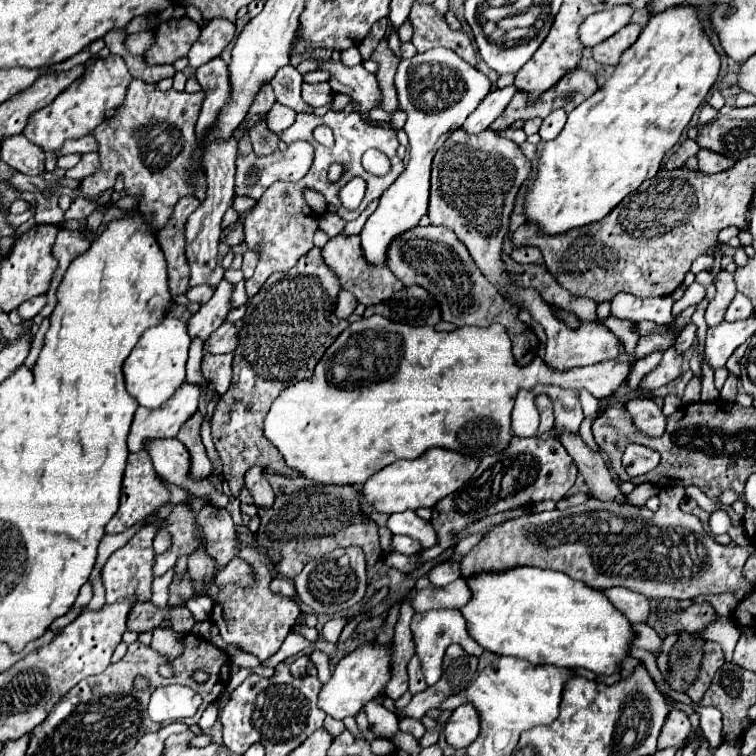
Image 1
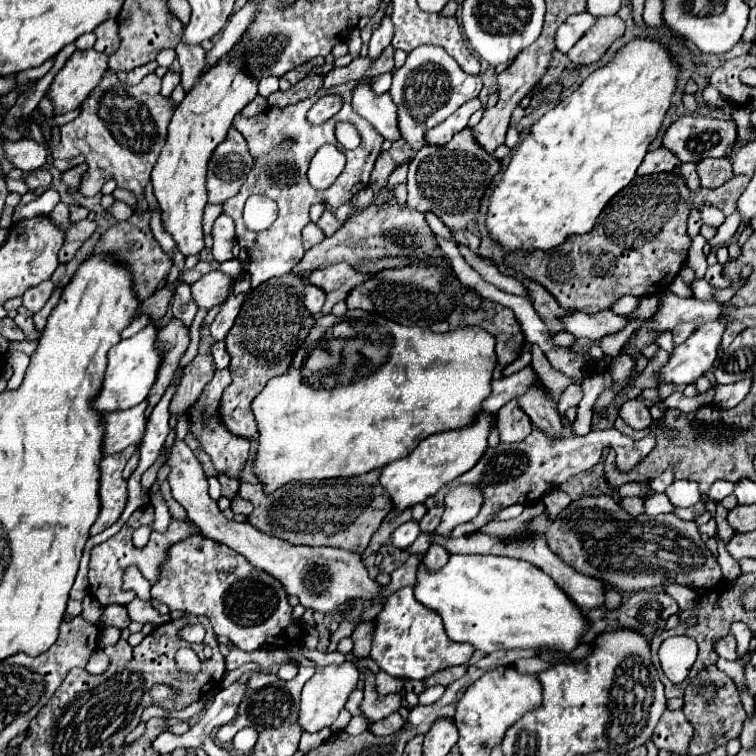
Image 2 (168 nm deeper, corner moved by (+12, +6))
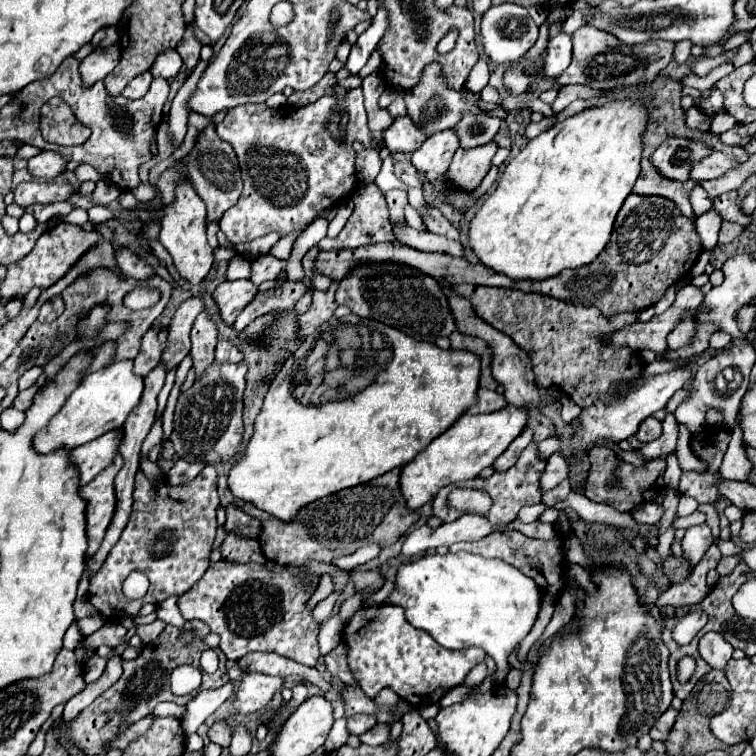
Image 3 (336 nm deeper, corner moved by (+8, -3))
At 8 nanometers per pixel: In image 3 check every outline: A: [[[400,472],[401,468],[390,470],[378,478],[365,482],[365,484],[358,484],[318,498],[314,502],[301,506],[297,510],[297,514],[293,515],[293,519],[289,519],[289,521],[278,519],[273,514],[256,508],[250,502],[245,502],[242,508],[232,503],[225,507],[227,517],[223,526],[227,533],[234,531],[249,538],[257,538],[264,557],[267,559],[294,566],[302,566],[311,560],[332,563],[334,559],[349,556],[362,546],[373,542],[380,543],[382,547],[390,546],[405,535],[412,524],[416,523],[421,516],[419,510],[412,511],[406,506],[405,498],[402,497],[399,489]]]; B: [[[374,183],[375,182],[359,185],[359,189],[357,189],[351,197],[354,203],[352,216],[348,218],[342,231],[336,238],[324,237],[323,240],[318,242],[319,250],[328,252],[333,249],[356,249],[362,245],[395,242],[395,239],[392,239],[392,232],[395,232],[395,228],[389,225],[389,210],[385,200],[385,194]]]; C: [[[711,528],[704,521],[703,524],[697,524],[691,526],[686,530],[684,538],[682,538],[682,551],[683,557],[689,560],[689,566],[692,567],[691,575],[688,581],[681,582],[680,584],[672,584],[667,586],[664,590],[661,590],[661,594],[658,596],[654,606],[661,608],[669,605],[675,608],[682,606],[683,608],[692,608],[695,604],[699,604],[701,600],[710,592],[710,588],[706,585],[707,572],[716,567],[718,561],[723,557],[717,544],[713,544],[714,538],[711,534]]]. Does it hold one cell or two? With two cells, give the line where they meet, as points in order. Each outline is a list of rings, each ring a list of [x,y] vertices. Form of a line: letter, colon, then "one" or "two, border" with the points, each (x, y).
A: two, border (243, 507), (247, 513), (259, 522), (260, 531), (257, 536), (258, 538)
B: one
C: two, border (712, 544), (705, 550), (692, 568)

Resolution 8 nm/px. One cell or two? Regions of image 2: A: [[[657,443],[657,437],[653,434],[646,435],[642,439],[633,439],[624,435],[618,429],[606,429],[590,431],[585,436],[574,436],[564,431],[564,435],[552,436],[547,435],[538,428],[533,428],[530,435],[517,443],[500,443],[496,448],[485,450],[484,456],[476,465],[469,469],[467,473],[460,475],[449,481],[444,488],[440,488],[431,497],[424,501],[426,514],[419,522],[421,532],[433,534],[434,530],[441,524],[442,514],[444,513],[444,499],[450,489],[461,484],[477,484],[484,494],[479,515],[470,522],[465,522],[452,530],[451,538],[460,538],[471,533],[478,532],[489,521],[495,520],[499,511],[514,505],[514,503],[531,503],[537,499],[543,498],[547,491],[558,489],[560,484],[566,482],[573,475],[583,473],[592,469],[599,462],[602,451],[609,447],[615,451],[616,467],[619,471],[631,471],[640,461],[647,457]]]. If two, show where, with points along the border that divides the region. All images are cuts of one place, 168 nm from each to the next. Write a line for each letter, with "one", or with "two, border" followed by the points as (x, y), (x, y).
A: one

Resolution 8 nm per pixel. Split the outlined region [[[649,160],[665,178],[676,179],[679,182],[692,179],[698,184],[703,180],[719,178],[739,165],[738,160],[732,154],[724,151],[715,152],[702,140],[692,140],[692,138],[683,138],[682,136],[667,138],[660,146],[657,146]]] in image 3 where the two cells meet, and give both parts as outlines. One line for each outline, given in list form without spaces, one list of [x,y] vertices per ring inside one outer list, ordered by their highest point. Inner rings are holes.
[[[670,136],[650,156],[650,162],[665,178],[685,182],[690,179],[692,165],[703,161],[714,152],[702,140],[692,140],[682,136]]]
[[[714,151],[707,158],[704,158],[703,161],[692,165],[690,179],[699,184],[703,180],[719,178],[719,176],[723,176],[738,165],[738,160],[732,154],[724,151]]]

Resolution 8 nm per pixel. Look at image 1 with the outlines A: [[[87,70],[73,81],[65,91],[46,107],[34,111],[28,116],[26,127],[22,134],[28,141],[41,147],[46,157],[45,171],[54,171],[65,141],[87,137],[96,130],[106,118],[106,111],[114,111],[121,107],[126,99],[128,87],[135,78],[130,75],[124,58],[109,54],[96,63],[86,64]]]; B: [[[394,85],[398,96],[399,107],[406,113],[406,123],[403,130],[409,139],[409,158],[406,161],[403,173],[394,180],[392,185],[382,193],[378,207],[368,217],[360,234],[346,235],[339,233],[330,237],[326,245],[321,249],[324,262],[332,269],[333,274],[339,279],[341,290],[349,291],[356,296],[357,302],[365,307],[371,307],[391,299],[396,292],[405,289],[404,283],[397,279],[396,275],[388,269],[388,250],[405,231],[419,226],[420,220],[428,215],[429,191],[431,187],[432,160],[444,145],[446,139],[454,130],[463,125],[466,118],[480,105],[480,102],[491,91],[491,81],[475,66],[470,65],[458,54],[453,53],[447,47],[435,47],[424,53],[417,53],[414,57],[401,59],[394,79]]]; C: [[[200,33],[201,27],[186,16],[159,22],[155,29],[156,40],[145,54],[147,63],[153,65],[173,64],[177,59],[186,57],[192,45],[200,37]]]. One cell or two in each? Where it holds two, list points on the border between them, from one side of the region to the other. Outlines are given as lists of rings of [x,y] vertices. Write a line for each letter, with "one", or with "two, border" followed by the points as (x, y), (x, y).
A: one
B: two, border (359, 234), (363, 257), (372, 266), (386, 266)
C: one

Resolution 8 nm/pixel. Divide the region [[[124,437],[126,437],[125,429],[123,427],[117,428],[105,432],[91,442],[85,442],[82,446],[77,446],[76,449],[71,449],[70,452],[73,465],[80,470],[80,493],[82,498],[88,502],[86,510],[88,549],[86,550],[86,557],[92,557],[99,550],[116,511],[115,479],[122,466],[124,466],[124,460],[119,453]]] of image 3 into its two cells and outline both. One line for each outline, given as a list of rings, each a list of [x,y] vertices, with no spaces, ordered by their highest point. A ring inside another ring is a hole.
[[[121,428],[105,432],[102,436],[85,442],[76,449],[71,449],[70,458],[73,465],[80,470],[80,484],[89,484],[95,476],[114,463],[120,456],[119,450],[123,445],[126,431]]]
[[[117,457],[108,469],[102,470],[89,484],[81,486],[82,498],[88,502],[86,510],[86,534],[88,535],[88,549],[86,557],[92,557],[102,545],[106,537],[108,526],[116,511],[115,479],[124,460]]]

